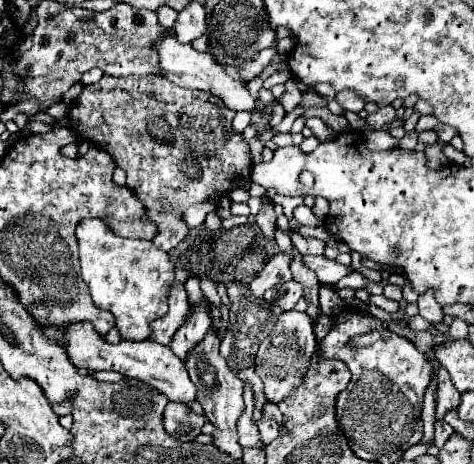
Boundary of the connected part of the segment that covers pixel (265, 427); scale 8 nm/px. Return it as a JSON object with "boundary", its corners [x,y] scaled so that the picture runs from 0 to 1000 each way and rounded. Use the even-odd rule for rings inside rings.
{"boundary":[[[551,901],[546,909],[542,909],[542,918],[546,918],[546,931],[551,931],[551,944],[555,944],[555,953],[559,957],[568,957],[576,944],[584,944],[584,935],[589,935],[589,918],[584,918],[584,909],[576,905],[576,901]]]}

